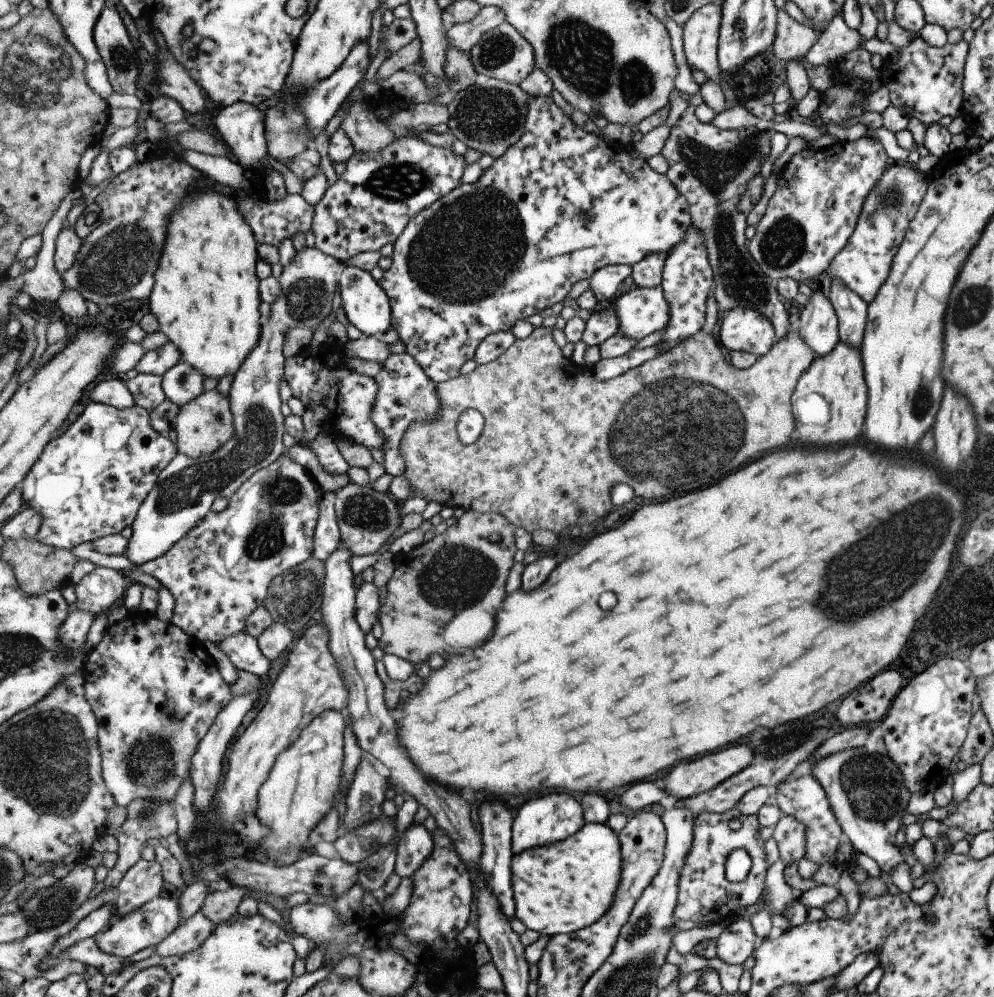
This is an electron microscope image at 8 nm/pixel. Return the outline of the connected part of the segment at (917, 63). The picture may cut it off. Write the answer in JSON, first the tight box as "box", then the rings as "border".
{"box":[878,37,968,125],"border":[[[915,37],[905,48],[900,48],[897,60],[887,60],[878,71],[881,83],[887,84],[889,88],[889,100],[892,105],[902,107],[907,117],[917,118],[924,125],[937,122],[943,116],[950,116],[952,119],[961,114],[964,107],[962,100],[962,70],[966,57],[968,44],[961,39],[954,45],[945,43],[940,47],[930,47],[920,37]]]}

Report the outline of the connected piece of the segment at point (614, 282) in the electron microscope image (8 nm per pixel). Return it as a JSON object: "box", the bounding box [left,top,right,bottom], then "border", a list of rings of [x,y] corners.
{"box":[590,265,634,306],"border":[[[607,265],[599,269],[590,278],[590,288],[597,295],[601,306],[619,292],[619,286],[632,276],[634,267],[631,265]]]}

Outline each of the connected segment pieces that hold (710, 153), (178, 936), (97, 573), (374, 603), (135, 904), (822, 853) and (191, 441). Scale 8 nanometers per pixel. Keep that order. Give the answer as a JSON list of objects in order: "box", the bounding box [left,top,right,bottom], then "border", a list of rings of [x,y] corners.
[{"box":[660,106,789,339],"border":[[[688,106],[681,113],[680,117],[677,119],[676,123],[670,128],[669,134],[665,139],[664,145],[661,147],[660,153],[663,158],[668,162],[669,168],[664,173],[667,175],[667,178],[671,181],[671,184],[674,184],[674,187],[678,189],[684,197],[686,197],[687,202],[689,204],[690,211],[690,219],[693,225],[695,225],[704,236],[704,245],[706,246],[706,255],[709,266],[712,270],[712,281],[714,282],[713,286],[713,298],[715,300],[715,304],[717,306],[717,310],[731,310],[734,307],[743,307],[748,308],[754,311],[758,311],[759,314],[762,314],[764,317],[767,317],[767,320],[771,323],[771,326],[774,330],[774,336],[777,339],[780,339],[782,336],[785,336],[789,333],[789,321],[787,320],[788,315],[786,312],[786,308],[783,307],[784,304],[781,303],[781,297],[776,289],[776,280],[770,279],[760,268],[759,265],[752,259],[752,256],[749,254],[747,247],[745,247],[745,236],[743,235],[743,230],[748,226],[745,223],[745,217],[742,212],[738,211],[736,204],[738,203],[740,194],[744,193],[744,188],[746,182],[754,175],[759,173],[759,168],[761,166],[761,162],[767,158],[767,154],[769,152],[769,139],[773,132],[763,132],[763,130],[757,130],[756,127],[749,127],[746,129],[720,129],[717,128],[714,124],[711,123],[701,123],[697,118],[693,115],[694,107]]]},{"box":[156,911,217,957],"border":[[[199,911],[160,942],[156,954],[164,957],[182,957],[192,953],[211,936],[216,928],[217,925],[209,920],[203,911]]]},{"box":[74,567,130,614],"border":[[[95,567],[74,585],[77,596],[75,608],[97,614],[105,613],[117,606],[125,597],[130,582],[120,571],[106,567]]]},{"box":[356,583,381,632],"border":[[[365,583],[357,588],[356,617],[359,626],[365,632],[371,632],[373,626],[379,621],[381,610],[381,596],[379,587],[373,583]]]},{"box":[115,859,164,919],"border":[[[141,859],[132,866],[121,881],[117,891],[115,919],[129,915],[138,908],[157,898],[163,890],[164,874],[162,864]]]},{"box":[774,775,845,866],"border":[[[813,775],[783,779],[775,786],[774,797],[776,805],[783,815],[793,815],[801,824],[804,824],[804,857],[806,859],[820,866],[825,860],[838,858],[836,848],[840,841],[845,839],[845,836],[829,808],[825,791],[819,786]]]},{"box":[176,390,235,459],"border":[[[219,390],[204,392],[198,399],[191,401],[181,409],[176,422],[179,453],[194,459],[201,459],[203,455],[213,455],[235,434],[234,413],[230,405],[230,398],[223,396]]]}]

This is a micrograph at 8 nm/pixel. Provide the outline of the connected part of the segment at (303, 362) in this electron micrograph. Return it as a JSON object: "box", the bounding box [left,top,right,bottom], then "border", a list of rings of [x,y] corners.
{"box":[285,340,386,450],"border":[[[328,340],[317,348],[309,348],[293,358],[286,359],[285,378],[289,381],[294,396],[305,406],[313,408],[318,404],[327,405],[329,414],[324,420],[325,433],[331,434],[337,441],[347,438],[364,444],[369,450],[383,450],[386,446],[385,434],[373,420],[379,383],[374,377],[349,371],[345,368],[347,359],[345,345]]]}

